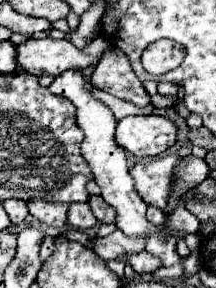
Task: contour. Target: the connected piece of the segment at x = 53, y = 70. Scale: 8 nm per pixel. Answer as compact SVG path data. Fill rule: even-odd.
M52 37L44 39L28 39L26 43L16 47L16 61L22 65L28 73L40 77L40 75L60 75L68 69L90 69L102 53L106 51L108 43L104 37L96 37L90 45L84 49L74 47L70 41L62 39L56 41Z

